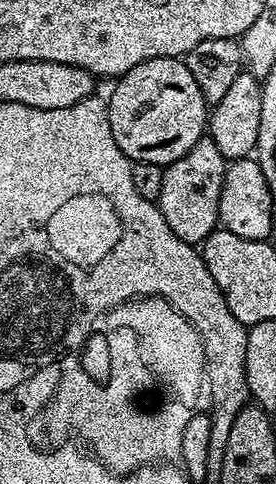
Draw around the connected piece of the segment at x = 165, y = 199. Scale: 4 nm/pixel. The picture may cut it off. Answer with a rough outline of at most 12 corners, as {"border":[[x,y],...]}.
{"border":[[205,136],[163,167],[158,205],[174,236],[217,229],[226,160]]}

